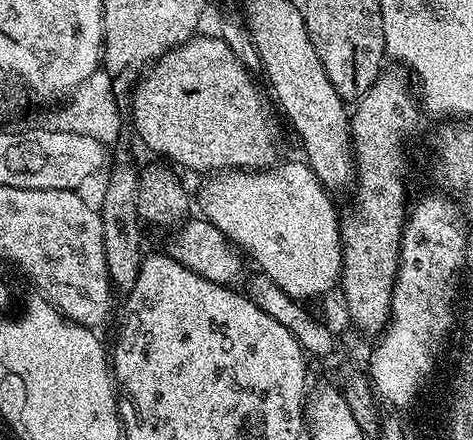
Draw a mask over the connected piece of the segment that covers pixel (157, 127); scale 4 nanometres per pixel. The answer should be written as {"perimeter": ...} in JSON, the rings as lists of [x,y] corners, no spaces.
{"perimeter":[[[197,33],[154,62],[148,74],[136,84],[132,92],[133,127],[138,137],[151,150],[166,155],[170,164],[178,163],[193,171],[220,173],[234,169],[263,171],[272,168],[277,159],[277,139],[265,112],[265,101],[253,79],[224,40],[213,33]]]}

